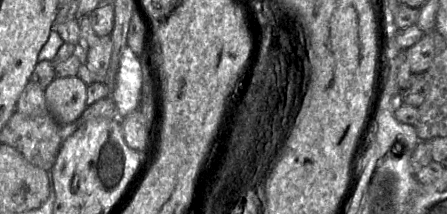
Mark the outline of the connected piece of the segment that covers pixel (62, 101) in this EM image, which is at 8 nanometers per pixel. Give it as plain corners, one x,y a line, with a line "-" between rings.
78,76
55,77
45,89
47,110
59,125
78,123
87,108
87,86

